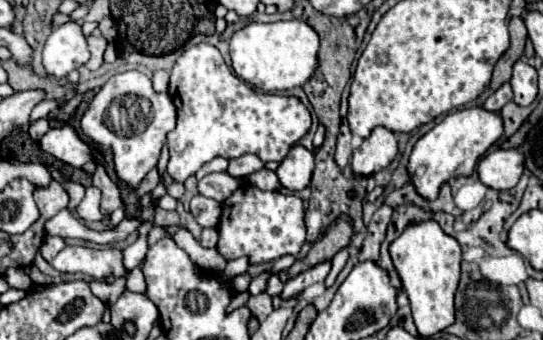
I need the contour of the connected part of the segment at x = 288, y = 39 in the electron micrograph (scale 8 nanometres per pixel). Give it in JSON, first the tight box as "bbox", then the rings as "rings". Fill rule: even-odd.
{"bbox":[229,20,319,92],"rings":[[[279,20],[271,24],[247,24],[237,30],[229,46],[235,74],[265,92],[283,92],[303,86],[319,64],[319,36],[303,20]]]}

